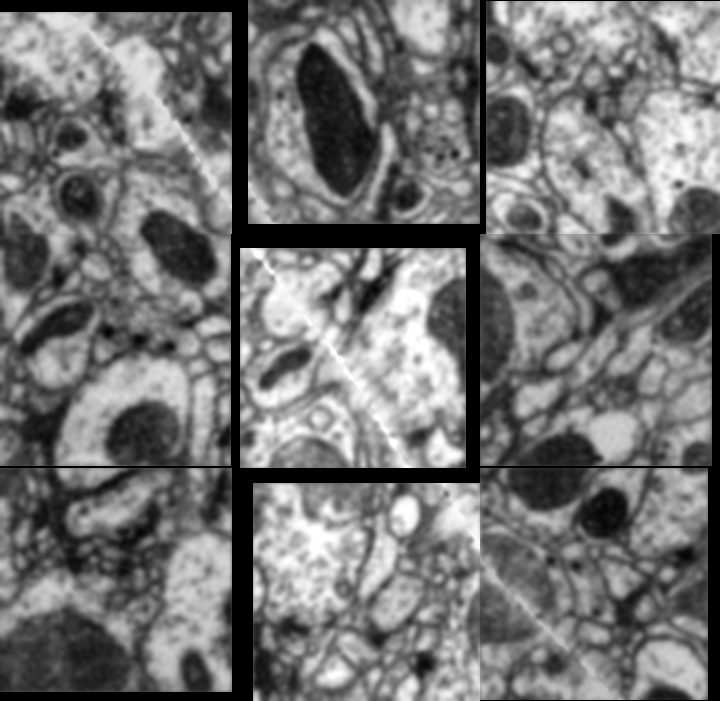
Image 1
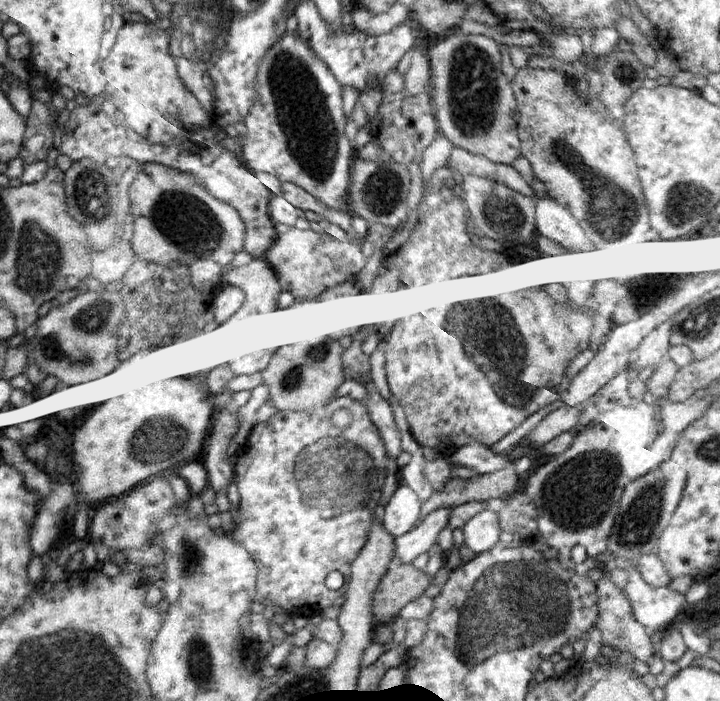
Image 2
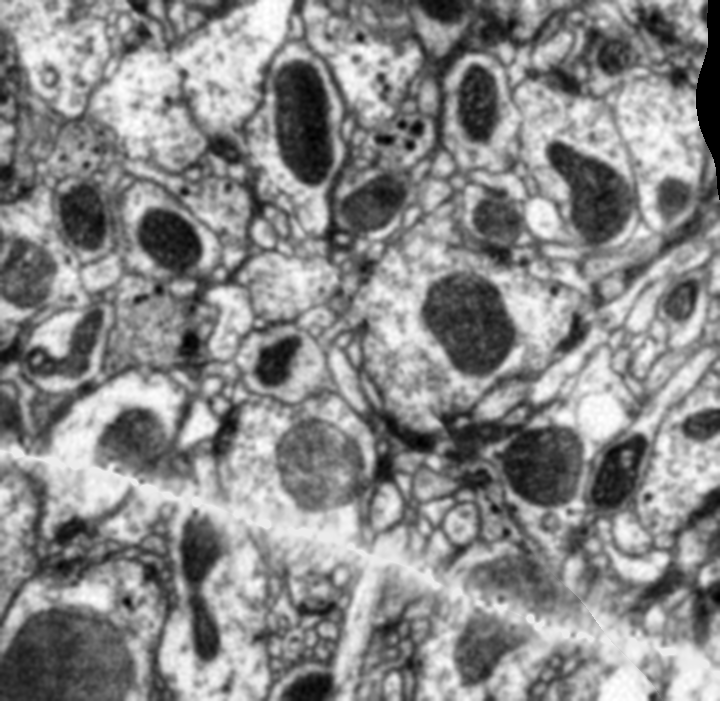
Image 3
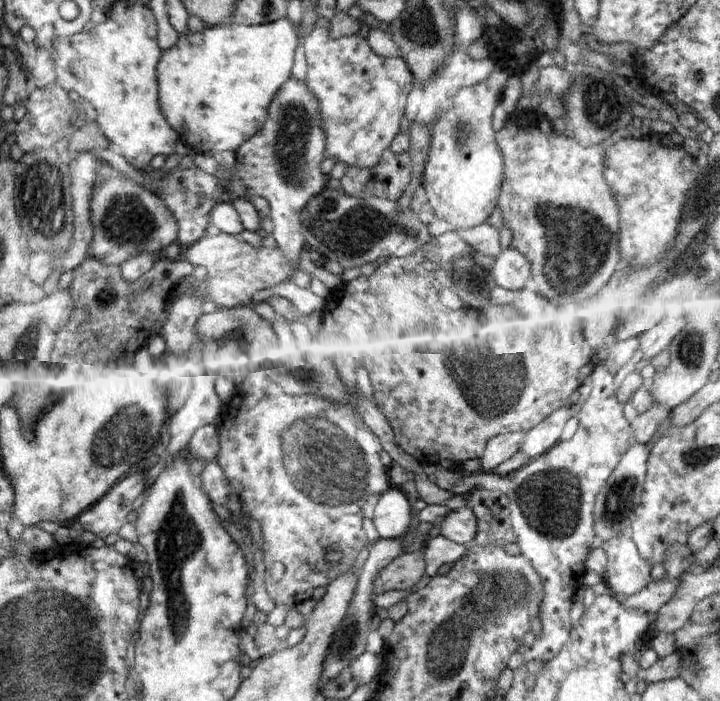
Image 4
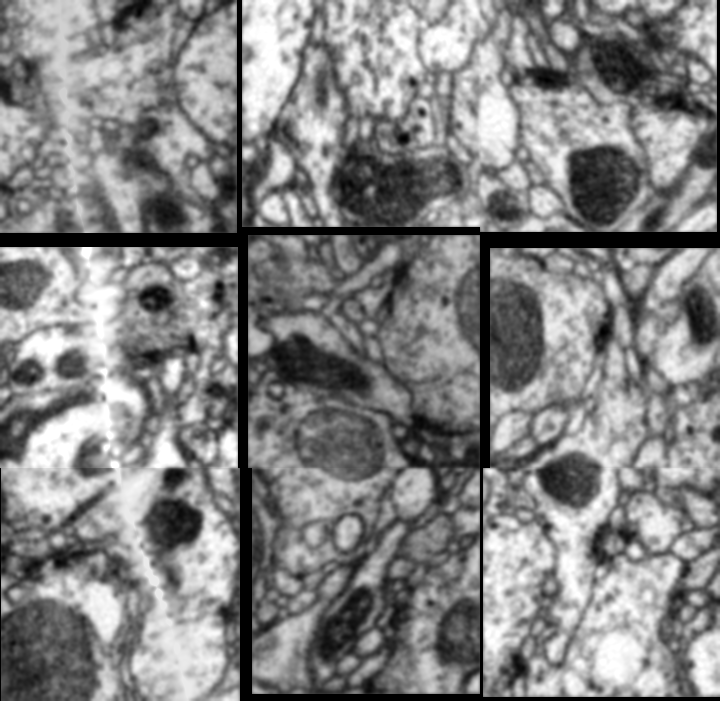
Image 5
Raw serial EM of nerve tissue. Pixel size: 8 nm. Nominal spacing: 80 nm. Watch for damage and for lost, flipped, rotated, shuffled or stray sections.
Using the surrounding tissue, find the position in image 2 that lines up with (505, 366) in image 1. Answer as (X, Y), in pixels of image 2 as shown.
(540, 396)

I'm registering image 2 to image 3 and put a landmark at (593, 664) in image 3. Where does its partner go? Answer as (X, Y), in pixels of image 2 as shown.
(576, 669)

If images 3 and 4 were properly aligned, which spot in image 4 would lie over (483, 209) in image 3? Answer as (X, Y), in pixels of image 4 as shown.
(457, 266)

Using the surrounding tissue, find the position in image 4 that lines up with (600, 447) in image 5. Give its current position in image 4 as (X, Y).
(576, 465)

